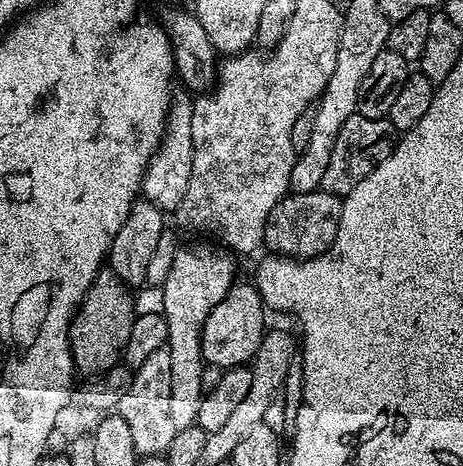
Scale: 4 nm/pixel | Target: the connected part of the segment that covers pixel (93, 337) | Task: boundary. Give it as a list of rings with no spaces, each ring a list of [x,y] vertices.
[[[100,271],[92,287],[88,287],[84,299],[74,313],[74,320],[70,322],[70,354],[79,374],[87,373],[85,376],[93,379],[107,373],[112,366],[123,360],[128,335],[136,316],[130,293],[131,286],[109,271]]]

